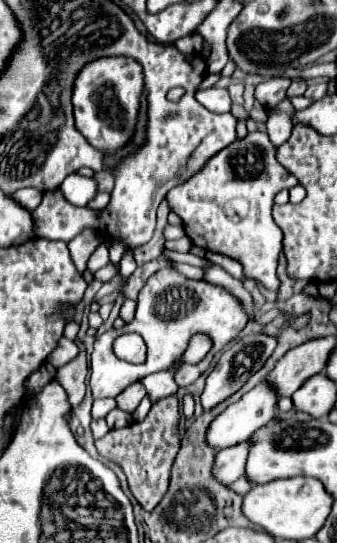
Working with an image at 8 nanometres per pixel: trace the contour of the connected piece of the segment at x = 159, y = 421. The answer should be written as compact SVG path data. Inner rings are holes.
M171 395L171 397L157 401L151 407L145 421L131 423L125 429L113 429L105 437L95 441L97 451L105 459L115 461L117 465L123 467L127 481L129 481L129 489L145 511L153 511L157 507L157 503L163 499L163 495L167 493L171 465L179 451L177 423L179 423L179 399L175 395Z

